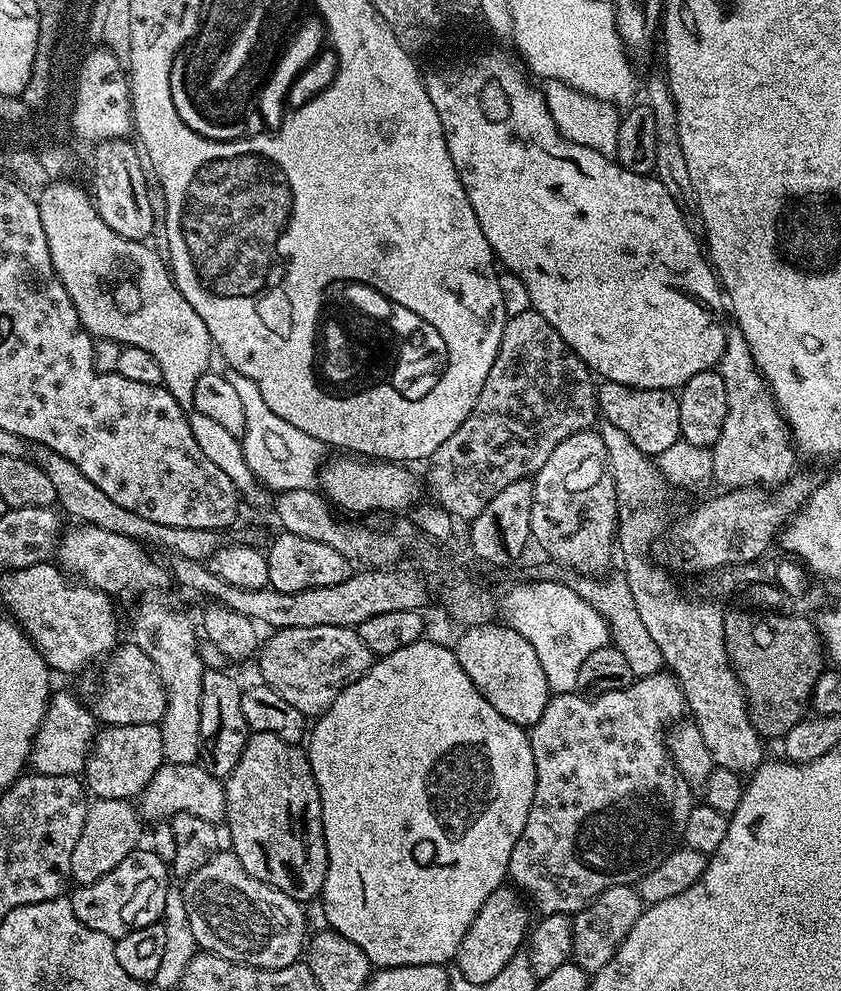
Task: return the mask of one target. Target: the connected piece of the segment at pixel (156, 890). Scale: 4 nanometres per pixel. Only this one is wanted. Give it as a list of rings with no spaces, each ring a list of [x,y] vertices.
[[[151,850],[131,852],[129,856],[122,858],[122,862],[118,862],[118,866],[114,866],[114,870],[110,870],[108,874],[102,874],[98,882],[81,884],[75,889],[76,893],[71,893],[70,899],[74,906],[74,914],[78,922],[90,926],[90,930],[98,930],[98,934],[106,934],[113,938],[125,936],[130,934],[130,930],[150,926],[163,917],[166,894],[170,891],[168,880],[170,881],[169,865],[162,858],[158,858],[156,852]]]

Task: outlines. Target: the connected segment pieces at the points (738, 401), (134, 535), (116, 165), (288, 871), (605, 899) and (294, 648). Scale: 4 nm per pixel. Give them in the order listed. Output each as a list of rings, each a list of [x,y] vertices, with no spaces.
[[[739,328],[727,329],[728,337],[724,352],[720,355],[718,371],[722,382],[726,382],[726,422],[722,422],[722,434],[718,434],[718,442],[712,445],[712,479],[724,490],[734,488],[751,488],[753,486],[779,486],[793,475],[796,464],[797,449],[794,447],[791,431],[776,399],[764,381],[764,375],[756,369],[754,358],[750,354],[750,346]]]
[[[32,444],[30,458],[44,471],[46,478],[54,482],[56,504],[62,509],[65,517],[73,516],[71,518],[73,521],[102,526],[102,530],[114,530],[114,534],[122,534],[146,546],[154,544],[158,548],[166,548],[167,553],[201,562],[207,562],[218,549],[229,543],[230,536],[227,531],[215,528],[162,526],[162,522],[150,522],[150,518],[142,518],[142,514],[134,514],[134,510],[118,506],[118,502],[113,502],[107,494],[102,494],[102,490],[98,490],[98,486],[94,486],[94,482],[90,482],[90,478],[86,478],[86,474],[82,474],[78,466],[74,466],[74,462],[62,458],[62,454],[50,450],[50,446]]]
[[[121,138],[105,140],[99,145],[104,151],[104,158],[94,160],[96,173],[92,176],[91,191],[94,193],[96,213],[102,218],[102,222],[106,222],[106,226],[110,226],[110,230],[114,230],[114,234],[127,240],[144,242],[149,239],[147,236],[151,234],[152,227],[155,224],[157,227],[158,216],[157,213],[156,216],[152,213],[152,200],[148,197],[149,177],[146,175],[145,161],[141,153],[135,147],[132,149],[128,142]]]
[[[252,732],[242,750],[234,770],[223,781],[228,824],[226,836],[232,839],[230,850],[242,862],[246,874],[282,890],[290,898],[307,902],[321,895],[328,869],[328,855],[322,826],[322,806],[314,770],[308,761],[307,751],[300,744],[291,744],[274,734]]]
[[[630,884],[610,886],[596,899],[588,903],[582,911],[571,917],[573,946],[571,963],[576,964],[589,974],[595,974],[614,958],[618,946],[630,934],[634,922],[644,912],[646,905],[636,893],[635,887]]]
[[[306,626],[305,628],[278,628],[271,633],[272,637],[261,643],[258,653],[260,660],[259,679],[273,688],[294,710],[298,710],[305,718],[319,718],[323,712],[338,698],[338,694],[346,686],[358,682],[371,670],[374,655],[362,642],[356,628],[343,628],[342,626]]]

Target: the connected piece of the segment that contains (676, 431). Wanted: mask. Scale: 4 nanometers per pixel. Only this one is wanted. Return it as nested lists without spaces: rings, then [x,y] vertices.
[[[601,383],[598,388],[598,412],[607,423],[618,426],[638,450],[647,456],[658,458],[662,450],[670,450],[676,440],[681,439],[677,393],[672,390],[650,390],[631,388],[625,384]]]

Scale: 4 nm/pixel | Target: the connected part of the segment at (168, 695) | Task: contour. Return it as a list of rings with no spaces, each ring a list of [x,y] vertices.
[[[144,598],[132,620],[131,643],[136,644],[150,662],[154,662],[164,687],[166,706],[160,719],[162,750],[169,764],[194,764],[200,759],[200,699],[206,671],[198,649],[198,628],[180,608],[164,600]]]

